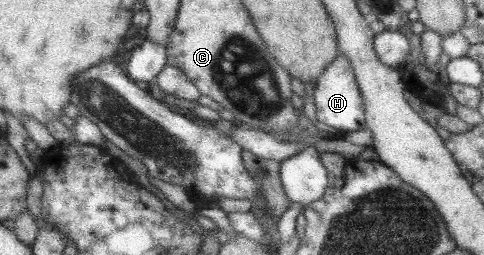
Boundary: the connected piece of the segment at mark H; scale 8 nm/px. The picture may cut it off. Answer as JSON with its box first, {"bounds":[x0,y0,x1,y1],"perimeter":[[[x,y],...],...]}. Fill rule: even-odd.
{"bounds":[314,55,367,134],"perimeter":[[[339,55],[334,63],[326,66],[324,73],[315,82],[314,98],[318,121],[335,127],[338,134],[356,132],[367,128],[364,99],[358,90],[352,63],[346,56]]]}

